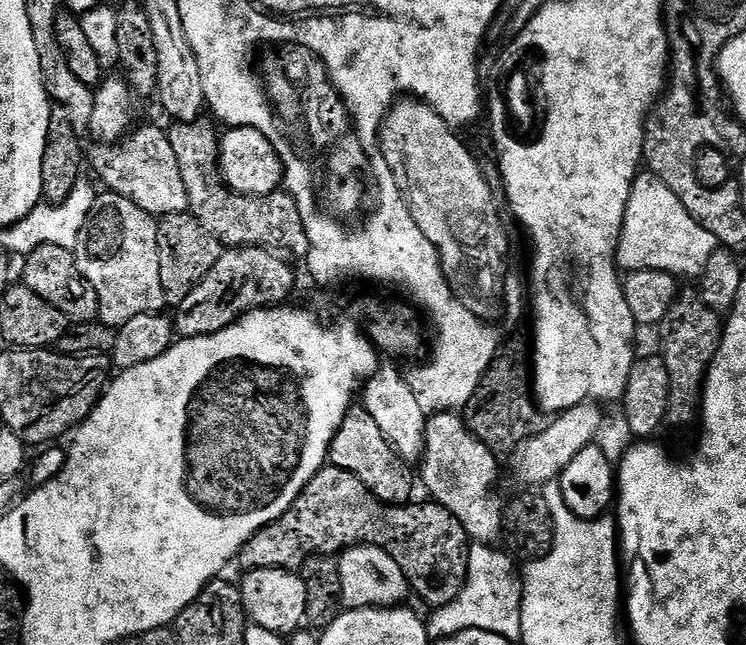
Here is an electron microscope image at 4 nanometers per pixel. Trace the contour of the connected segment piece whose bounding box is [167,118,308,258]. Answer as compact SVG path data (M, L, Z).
M199 118L192 123L176 122L172 124L173 128L167 129L170 146L178 158L178 168L182 170L182 182L186 182L191 214L224 246L259 246L281 253L293 252L298 258L304 258L308 242L294 198L283 190L265 196L243 196L240 192L233 192L220 173L221 137L218 132L216 136L217 125L208 120Z

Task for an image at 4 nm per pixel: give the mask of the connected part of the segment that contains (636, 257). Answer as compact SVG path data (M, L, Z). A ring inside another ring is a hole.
M649 170L637 173L627 203L622 234L617 240L616 265L621 271L662 271L696 280L702 276L710 256L719 246L714 234L698 224L680 198L658 176Z

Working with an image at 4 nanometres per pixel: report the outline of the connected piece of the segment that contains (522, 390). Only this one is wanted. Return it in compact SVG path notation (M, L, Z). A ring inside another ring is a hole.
M505 339L477 392L466 407L466 425L495 454L512 454L520 444L542 434L553 417L536 402L530 379L530 348L520 340Z

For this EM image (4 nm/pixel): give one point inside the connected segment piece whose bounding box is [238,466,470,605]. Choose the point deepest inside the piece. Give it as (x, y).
(335, 511)

